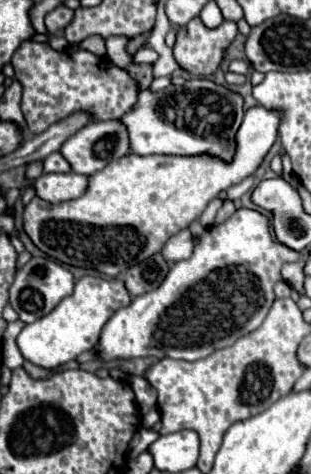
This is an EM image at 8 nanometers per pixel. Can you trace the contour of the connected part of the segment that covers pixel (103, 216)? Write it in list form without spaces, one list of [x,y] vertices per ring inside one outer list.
[[[261,105],[247,109],[243,123],[237,131],[237,153],[235,153],[233,163],[223,163],[211,155],[139,157],[135,153],[121,157],[119,161],[111,161],[99,173],[89,175],[87,191],[77,199],[51,205],[35,197],[23,211],[23,231],[45,255],[57,259],[63,265],[97,269],[109,277],[117,277],[125,273],[131,265],[137,265],[145,261],[147,257],[153,257],[159,253],[165,241],[171,237],[171,229],[173,229],[173,235],[187,229],[195,219],[199,219],[207,203],[213,201],[219,191],[243,181],[247,175],[253,175],[277,139],[277,127],[279,127],[279,111],[271,111]]]

